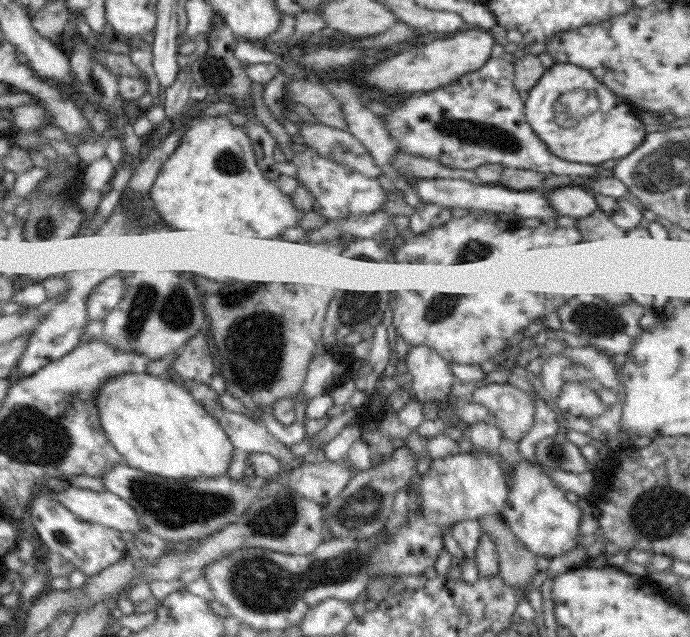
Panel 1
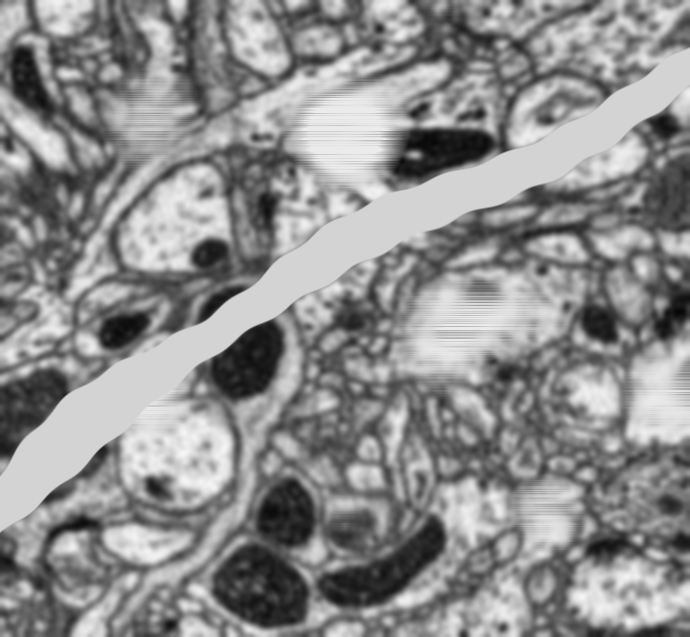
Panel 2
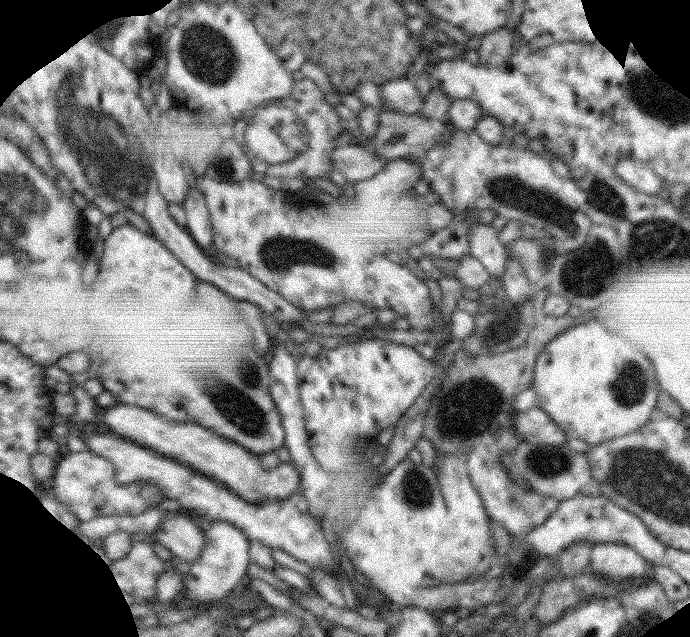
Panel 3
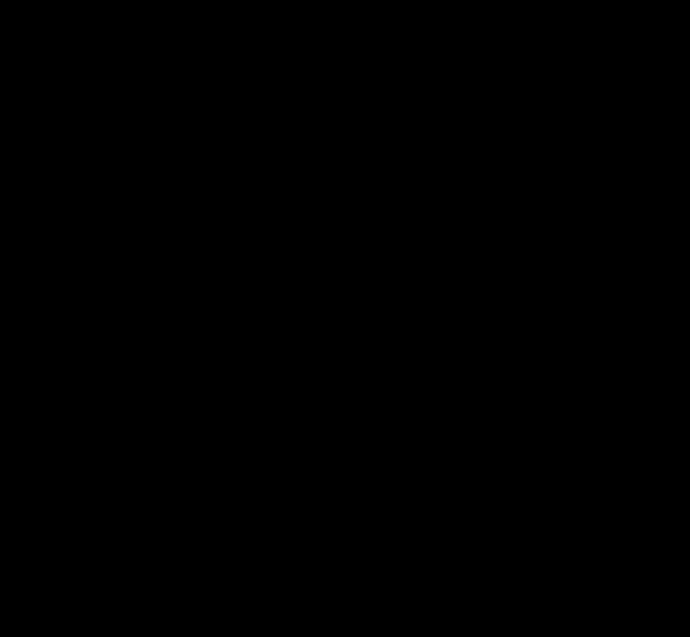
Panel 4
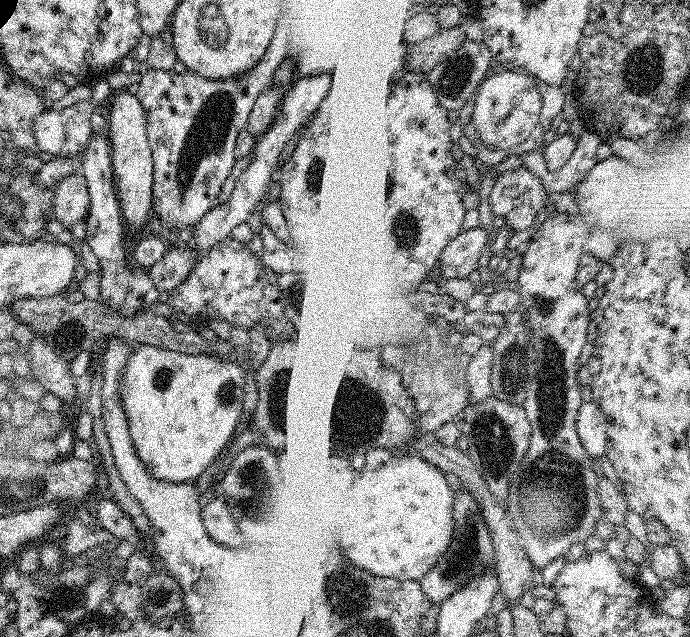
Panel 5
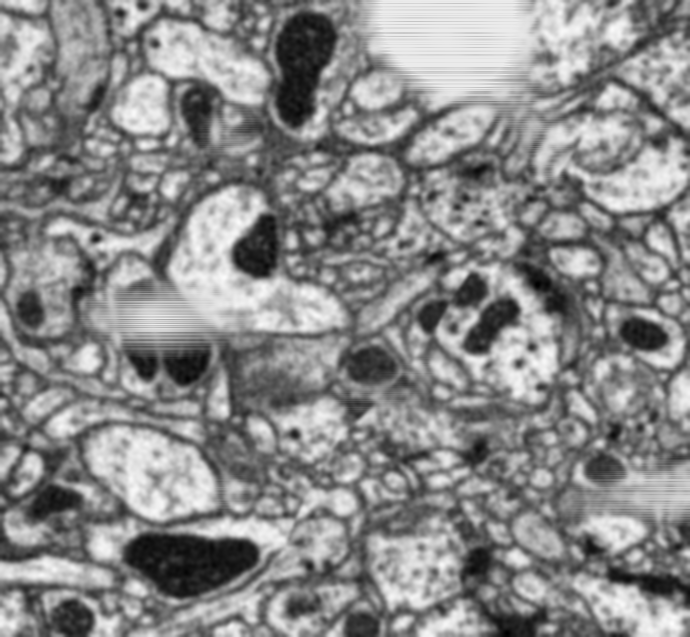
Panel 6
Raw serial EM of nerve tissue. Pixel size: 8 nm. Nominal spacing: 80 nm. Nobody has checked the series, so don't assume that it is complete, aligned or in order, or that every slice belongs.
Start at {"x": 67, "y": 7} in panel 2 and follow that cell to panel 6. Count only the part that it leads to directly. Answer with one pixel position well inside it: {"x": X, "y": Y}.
{"x": 142, "y": 107}

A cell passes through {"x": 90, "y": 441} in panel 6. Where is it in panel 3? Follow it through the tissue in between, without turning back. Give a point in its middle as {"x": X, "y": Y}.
{"x": 595, "y": 385}

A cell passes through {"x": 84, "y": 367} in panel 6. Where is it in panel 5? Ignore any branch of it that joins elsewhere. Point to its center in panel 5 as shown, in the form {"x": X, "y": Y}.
{"x": 218, "y": 521}

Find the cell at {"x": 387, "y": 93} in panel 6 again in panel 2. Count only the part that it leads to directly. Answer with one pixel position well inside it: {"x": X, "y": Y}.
{"x": 323, "y": 40}

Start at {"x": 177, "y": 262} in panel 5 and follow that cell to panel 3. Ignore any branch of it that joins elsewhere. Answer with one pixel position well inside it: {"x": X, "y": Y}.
{"x": 216, "y": 456}

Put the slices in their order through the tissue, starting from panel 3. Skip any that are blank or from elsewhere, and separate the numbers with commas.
3, 2, 5, 1, 6

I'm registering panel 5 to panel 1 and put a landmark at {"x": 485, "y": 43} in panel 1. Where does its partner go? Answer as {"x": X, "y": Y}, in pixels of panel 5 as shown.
{"x": 126, "y": 94}

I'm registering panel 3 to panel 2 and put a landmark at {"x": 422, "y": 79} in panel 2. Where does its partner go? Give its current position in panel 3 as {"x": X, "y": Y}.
{"x": 135, "y": 423}

